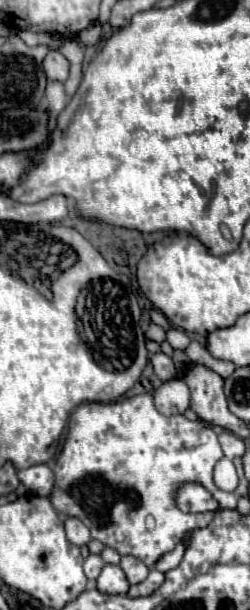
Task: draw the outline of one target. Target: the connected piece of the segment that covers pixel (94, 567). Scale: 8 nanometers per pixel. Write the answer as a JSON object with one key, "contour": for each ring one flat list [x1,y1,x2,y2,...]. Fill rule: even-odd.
{"contour":[[90,554,86,560,84,560,84,574,90,582,94,582,100,574,100,570,104,568,104,560,98,556,98,554]]}

